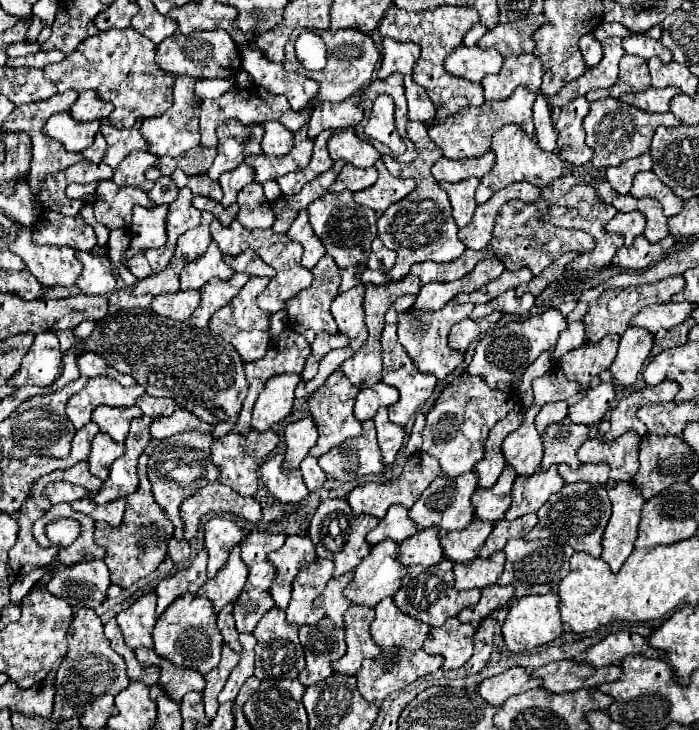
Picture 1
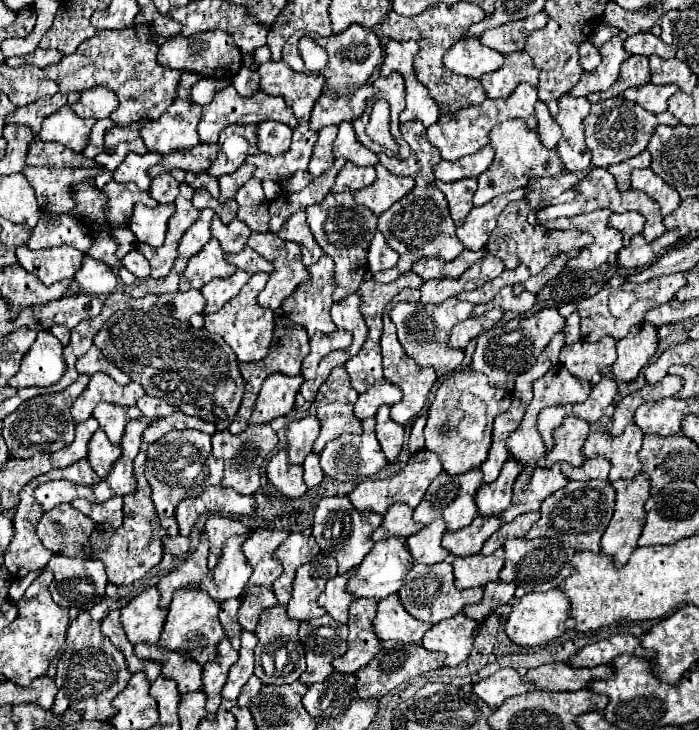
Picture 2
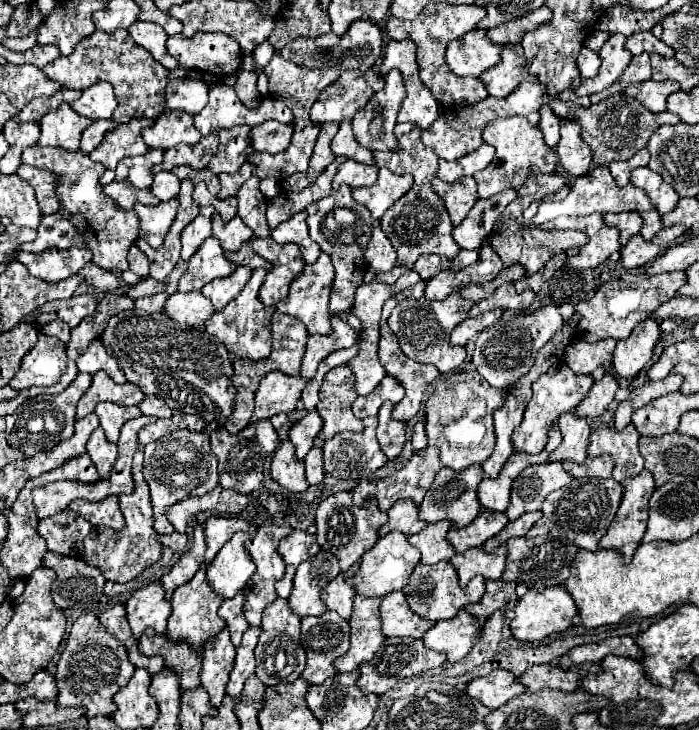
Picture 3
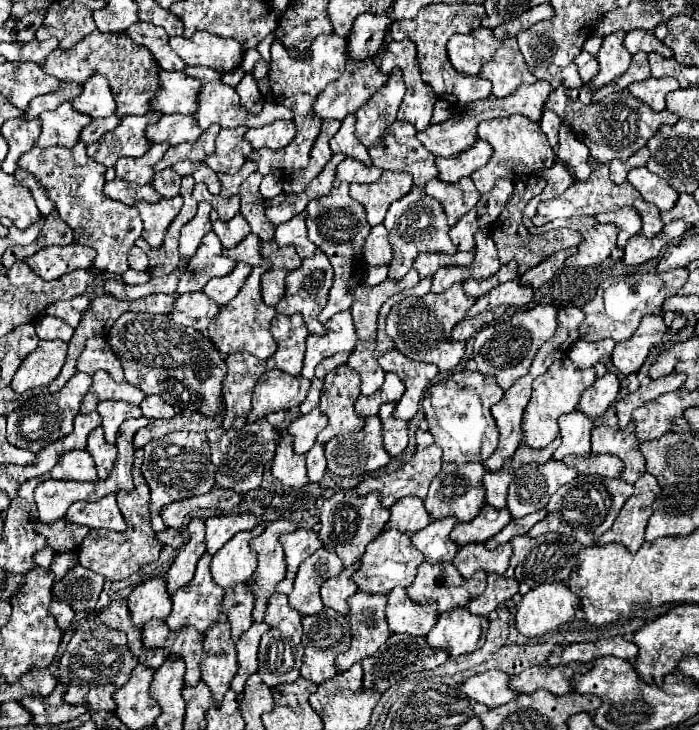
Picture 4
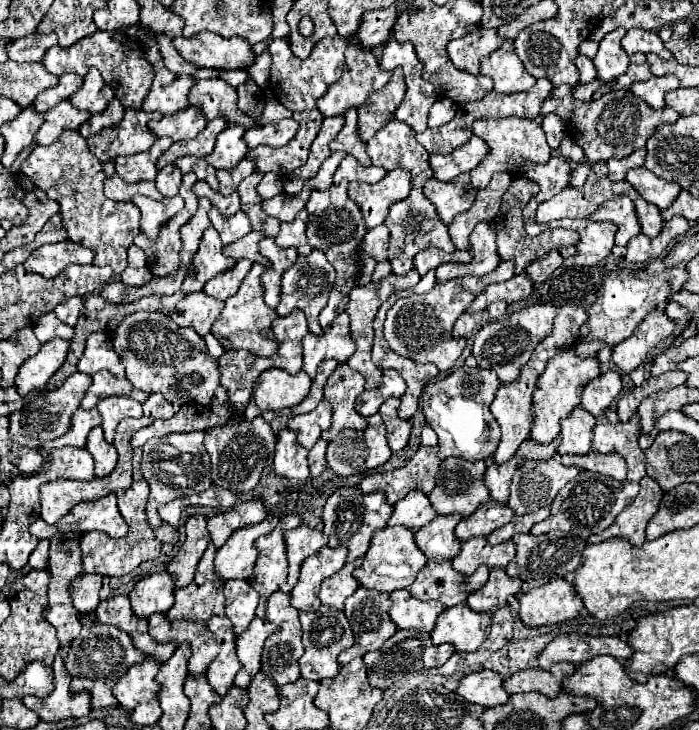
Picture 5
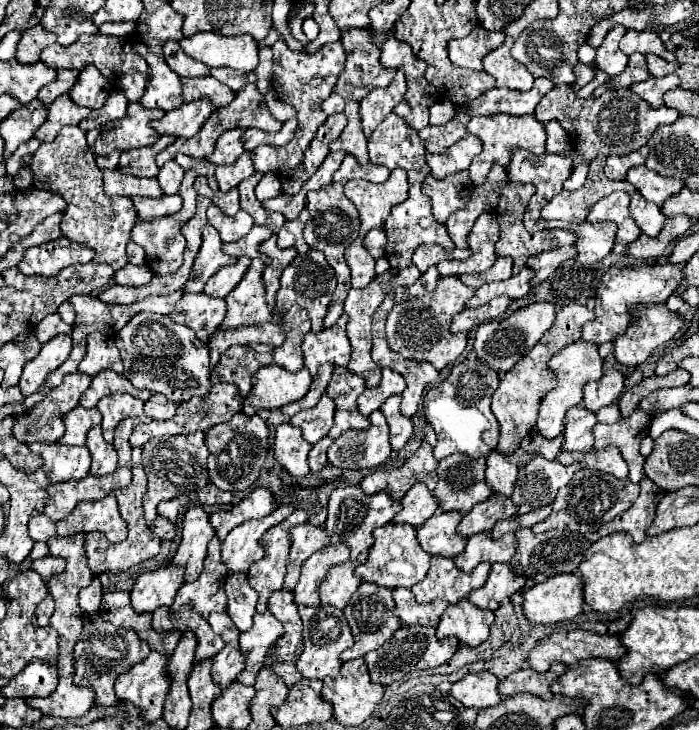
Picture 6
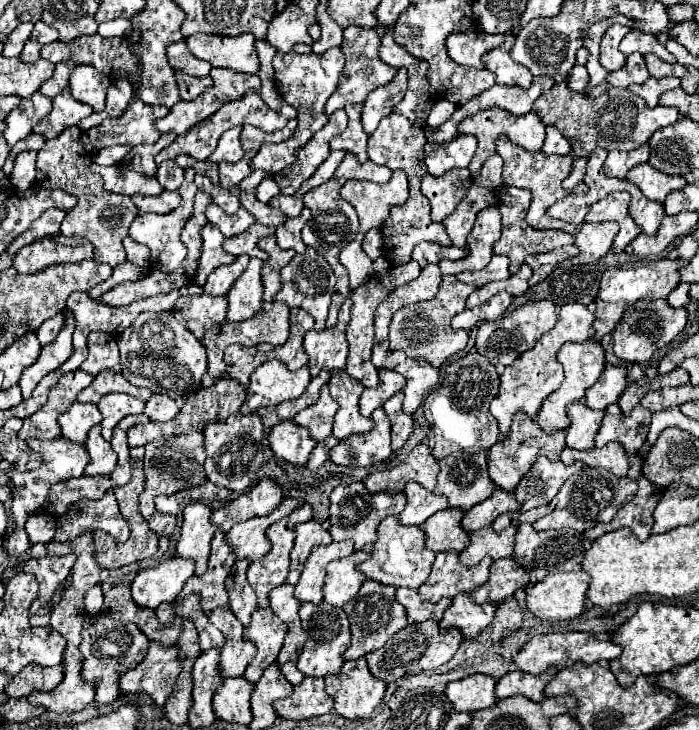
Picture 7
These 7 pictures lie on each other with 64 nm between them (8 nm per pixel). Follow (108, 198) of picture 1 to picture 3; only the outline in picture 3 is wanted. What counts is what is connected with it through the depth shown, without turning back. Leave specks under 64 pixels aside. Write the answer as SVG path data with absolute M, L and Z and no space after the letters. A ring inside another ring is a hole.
M112 182L112 184L104 186L104 194L110 196L124 210L130 210L136 202L144 202L144 204L158 204L160 202L150 190L138 190L128 182Z

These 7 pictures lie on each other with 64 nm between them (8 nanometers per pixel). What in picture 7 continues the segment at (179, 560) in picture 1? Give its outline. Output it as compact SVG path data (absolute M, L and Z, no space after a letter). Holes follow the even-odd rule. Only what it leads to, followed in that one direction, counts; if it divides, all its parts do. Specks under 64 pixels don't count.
M154 512L148 520L150 528L158 534L158 536L170 536L174 526L176 526L176 518L172 514L162 514L162 512Z

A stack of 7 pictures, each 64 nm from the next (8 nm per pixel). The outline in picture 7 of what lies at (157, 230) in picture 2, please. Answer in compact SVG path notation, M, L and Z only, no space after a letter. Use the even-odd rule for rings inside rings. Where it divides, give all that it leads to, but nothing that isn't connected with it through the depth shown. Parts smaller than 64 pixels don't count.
M164 190L160 196L132 196L132 202L138 206L140 212L154 212L154 214L168 214L180 204L178 190Z

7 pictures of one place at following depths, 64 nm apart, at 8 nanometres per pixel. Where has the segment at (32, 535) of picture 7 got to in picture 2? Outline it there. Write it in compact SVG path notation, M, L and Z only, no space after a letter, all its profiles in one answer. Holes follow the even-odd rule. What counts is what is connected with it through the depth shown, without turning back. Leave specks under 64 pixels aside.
M70 503L56 506L40 518L36 532L46 548L54 554L72 556L72 558L88 558L90 546L88 536L94 528L94 522L74 510Z

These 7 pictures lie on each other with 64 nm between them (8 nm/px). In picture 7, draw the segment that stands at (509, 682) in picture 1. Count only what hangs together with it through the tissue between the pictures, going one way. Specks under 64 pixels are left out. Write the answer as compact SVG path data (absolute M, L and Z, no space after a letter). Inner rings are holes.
M472 674L456 682L448 682L444 694L458 712L474 712L490 708L496 702L494 696L496 680L486 674Z

